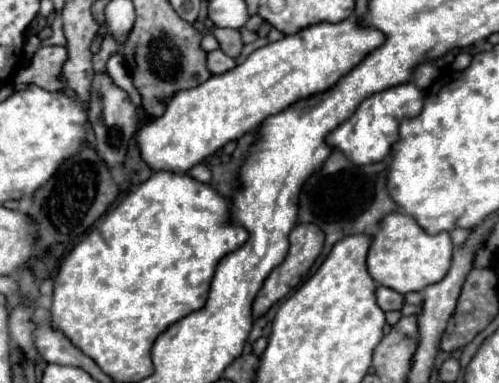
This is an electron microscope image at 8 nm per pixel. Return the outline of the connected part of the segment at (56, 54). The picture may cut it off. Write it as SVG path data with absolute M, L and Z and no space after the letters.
M40 47L30 67L16 75L16 83L32 83L46 91L59 91L64 87L59 74L66 59L66 47Z

